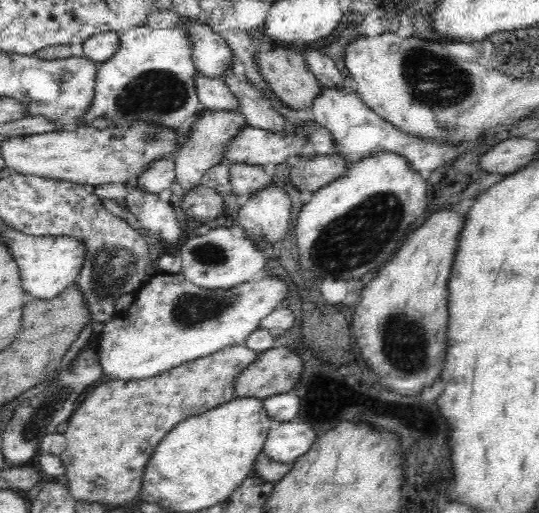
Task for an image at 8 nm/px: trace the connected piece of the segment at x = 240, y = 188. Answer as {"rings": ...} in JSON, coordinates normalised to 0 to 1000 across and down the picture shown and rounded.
{"rings":[[[429,318],[425,324],[425,363],[438,382],[462,384],[473,372],[503,361],[506,349],[492,339],[486,324],[456,322],[455,318]]]}

